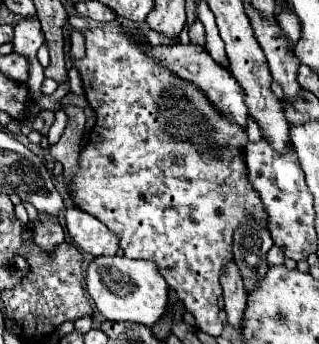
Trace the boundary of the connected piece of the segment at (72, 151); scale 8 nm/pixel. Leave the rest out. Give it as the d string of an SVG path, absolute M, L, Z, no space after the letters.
M64 105L62 109L68 117L68 125L60 137L60 141L50 147L50 155L62 163L64 167L64 179L70 181L78 167L78 151L80 151L80 139L84 133L84 109L76 105Z

